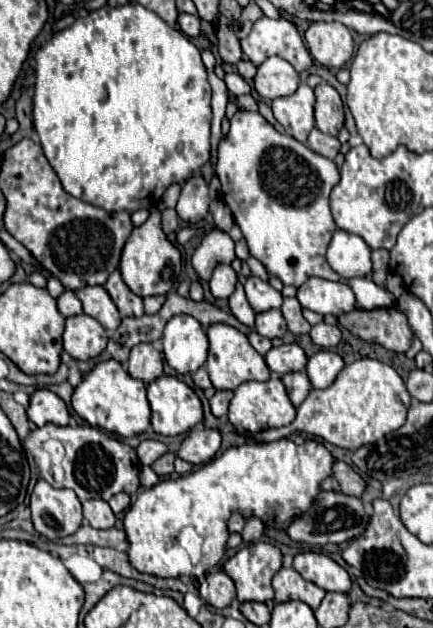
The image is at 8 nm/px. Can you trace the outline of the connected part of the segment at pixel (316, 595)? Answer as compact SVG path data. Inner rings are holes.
M282 567L274 579L272 579L272 587L274 587L274 601L276 603L284 603L284 601L304 601L306 605L310 605L312 609L318 609L320 601L324 599L326 591L320 589L318 585L302 579L302 575L292 569L292 567Z

